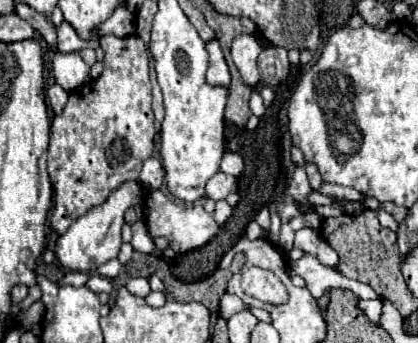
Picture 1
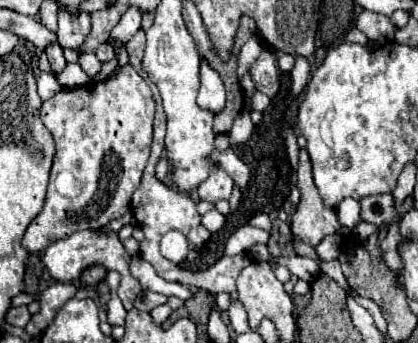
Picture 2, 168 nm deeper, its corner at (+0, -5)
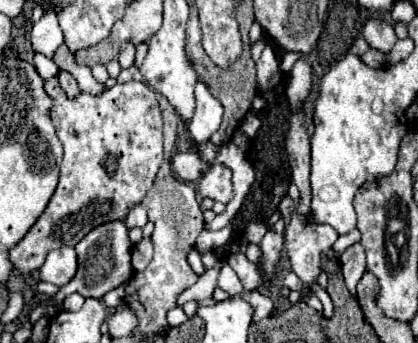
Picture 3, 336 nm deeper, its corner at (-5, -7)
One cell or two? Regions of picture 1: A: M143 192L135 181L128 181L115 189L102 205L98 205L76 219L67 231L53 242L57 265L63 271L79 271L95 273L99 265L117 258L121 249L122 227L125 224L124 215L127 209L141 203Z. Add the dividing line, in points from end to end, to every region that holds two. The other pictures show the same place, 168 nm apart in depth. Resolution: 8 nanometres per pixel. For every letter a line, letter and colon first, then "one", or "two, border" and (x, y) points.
A: one

